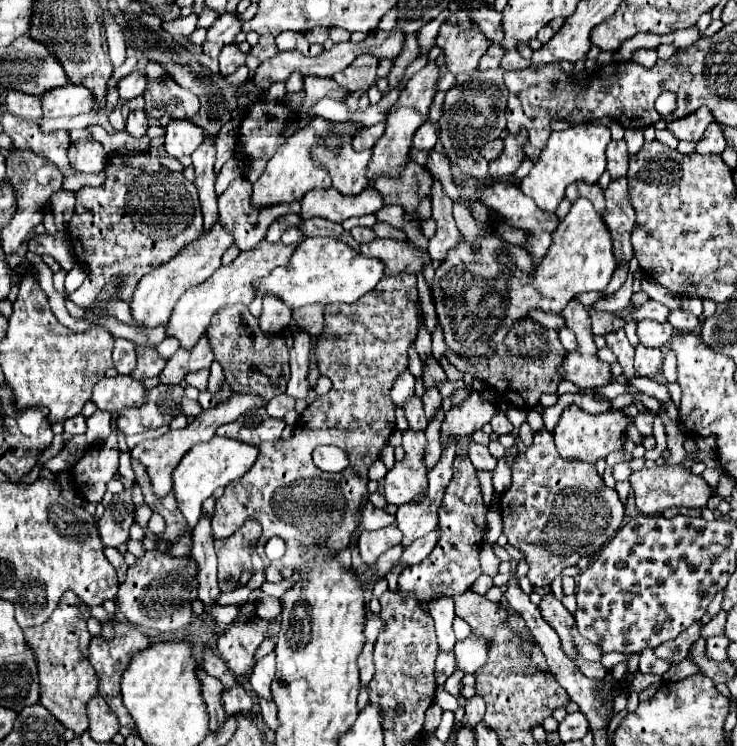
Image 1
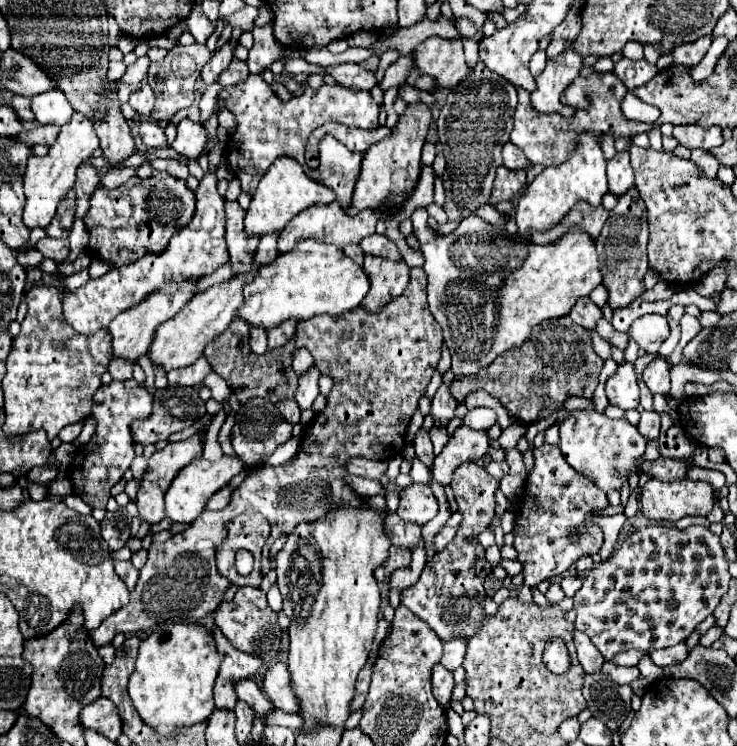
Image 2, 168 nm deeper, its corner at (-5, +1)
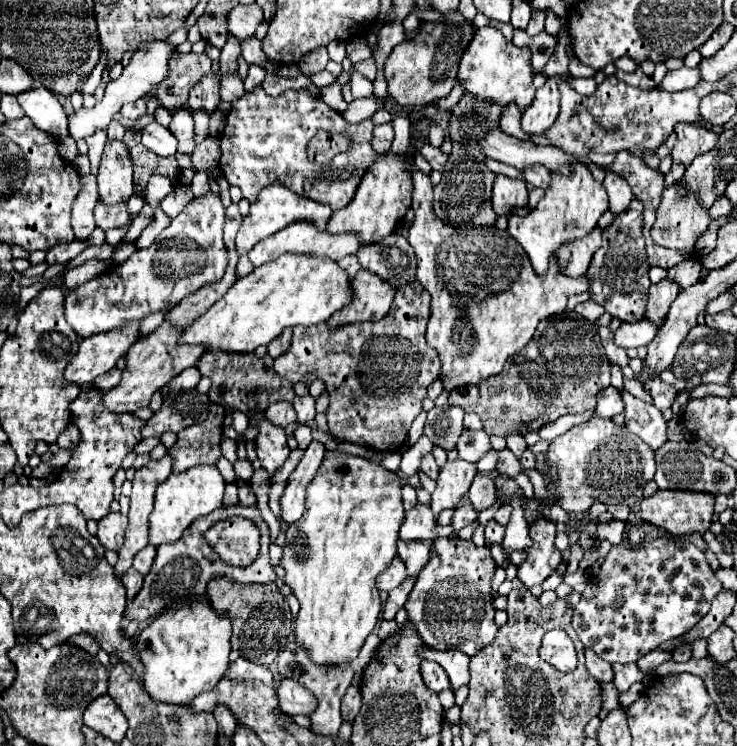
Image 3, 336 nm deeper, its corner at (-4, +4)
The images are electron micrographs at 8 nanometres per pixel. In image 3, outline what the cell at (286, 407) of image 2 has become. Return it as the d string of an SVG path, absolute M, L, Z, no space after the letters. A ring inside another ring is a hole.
M277 401L267 407L267 419L279 427L287 427L289 423L293 423L297 419L297 415L289 401Z

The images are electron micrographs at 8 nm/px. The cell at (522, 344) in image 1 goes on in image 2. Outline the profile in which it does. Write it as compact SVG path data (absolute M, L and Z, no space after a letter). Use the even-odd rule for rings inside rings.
M562 316L554 322L542 322L542 326L534 330L532 340L526 340L526 346L510 350L510 354L502 354L502 358L496 358L490 368L478 374L482 382L462 384L460 378L456 378L458 388L452 388L452 396L458 402L464 402L464 396L468 392L482 388L494 396L510 412L512 418L526 422L528 426L538 420L542 410L560 410L572 396L592 400L602 366L604 360L592 348L590 330L576 324L570 316Z

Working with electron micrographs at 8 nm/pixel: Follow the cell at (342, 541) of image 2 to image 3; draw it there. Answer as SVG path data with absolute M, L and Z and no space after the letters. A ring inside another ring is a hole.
M327 451L325 459L317 471L317 475L313 477L309 489L307 489L307 507L305 513L299 521L291 523L287 529L287 541L283 547L283 557L279 561L279 565L285 569L285 585L291 587L293 595L299 599L301 603L301 611L295 617L295 639L297 643L301 643L301 647L305 647L305 651L309 651L309 659L313 659L313 663L317 665L341 665L341 663L351 663L353 659L357 659L367 635L373 631L375 623L377 623L377 615L381 611L381 597L379 591L375 587L375 577L391 563L391 559L397 555L395 553L395 545L399 539L399 527L403 523L405 517L405 509L403 509L403 501L401 501L401 481L397 479L395 473L387 471L383 465L379 463L371 463L363 457L355 457L355 455L345 455L345 453L337 453L337 451Z

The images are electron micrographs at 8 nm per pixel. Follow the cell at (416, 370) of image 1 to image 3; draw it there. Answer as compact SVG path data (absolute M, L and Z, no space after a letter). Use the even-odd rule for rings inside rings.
M425 411L421 413L421 415L417 415L417 419L413 421L413 425L411 425L411 431L409 431L409 439L407 439L407 443L409 445L413 445L421 435L423 435L423 425L425 425Z

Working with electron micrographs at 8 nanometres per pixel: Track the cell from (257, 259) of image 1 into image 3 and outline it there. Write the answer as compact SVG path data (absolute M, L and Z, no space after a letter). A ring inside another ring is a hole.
M163 321L153 333L149 333L147 337L141 337L141 339L137 339L137 343L133 343L133 347L127 353L127 369L123 371L121 383L103 395L103 403L109 411L135 413L137 409L147 407L155 389L167 385L183 369L197 365L199 357L205 351L201 351L201 347L193 347L193 345L177 345L181 331L185 331L185 327L177 327L171 321Z

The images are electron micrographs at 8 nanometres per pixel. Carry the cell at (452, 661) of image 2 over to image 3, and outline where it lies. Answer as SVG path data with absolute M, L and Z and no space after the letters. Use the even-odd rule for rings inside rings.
M429 649L427 653L429 653L427 655L429 661L435 661L445 669L453 689L469 683L469 671L467 671L469 669L469 655L465 655L461 651L433 651L433 649Z

